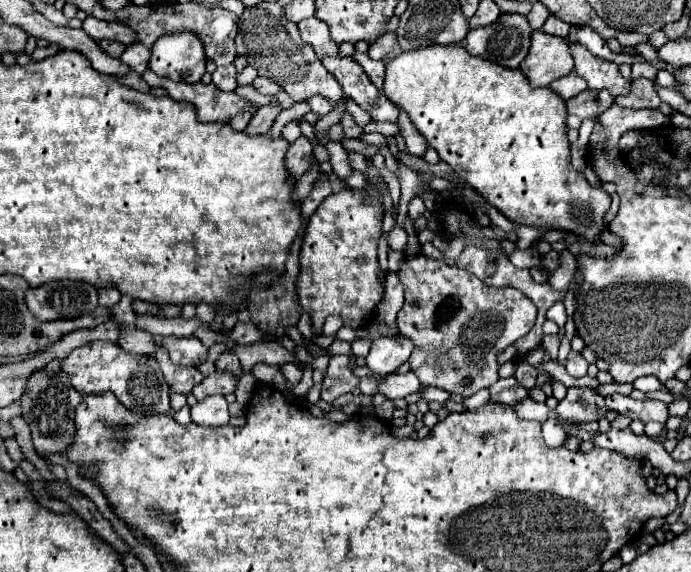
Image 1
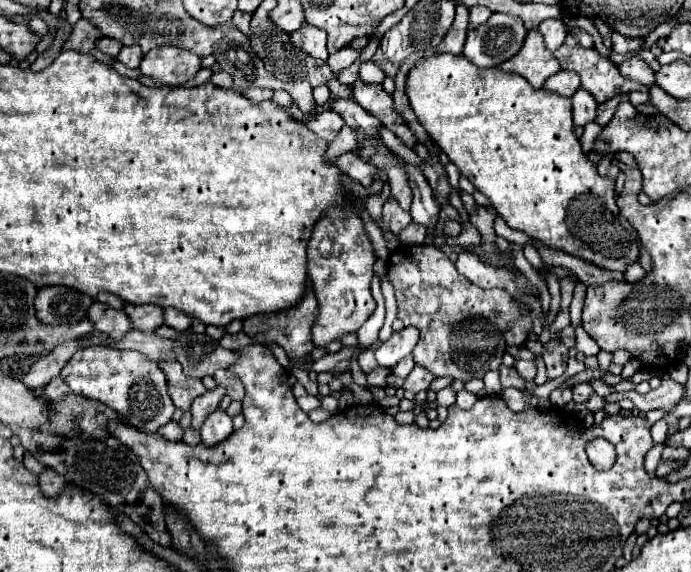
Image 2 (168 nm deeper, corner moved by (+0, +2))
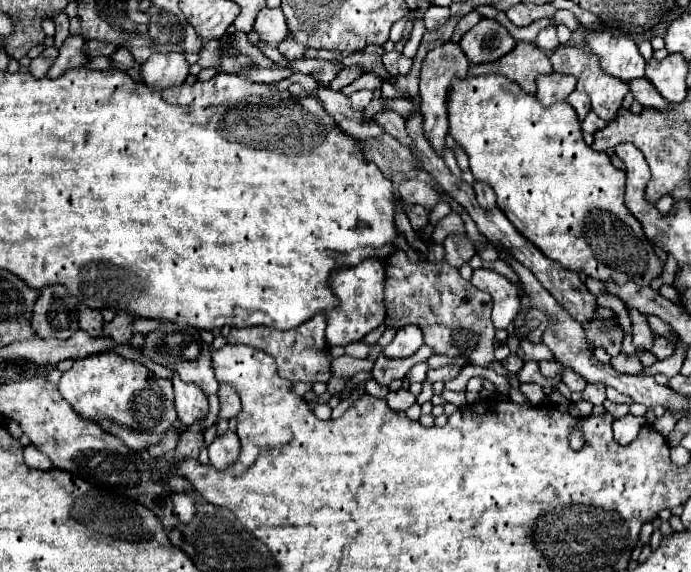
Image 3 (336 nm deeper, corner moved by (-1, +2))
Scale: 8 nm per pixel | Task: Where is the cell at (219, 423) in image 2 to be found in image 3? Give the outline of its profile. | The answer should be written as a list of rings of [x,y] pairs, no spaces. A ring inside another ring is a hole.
[[[227,432],[215,438],[215,442],[209,446],[209,462],[213,464],[215,470],[227,470],[237,462],[239,452],[241,452],[241,446],[239,446],[237,434]]]

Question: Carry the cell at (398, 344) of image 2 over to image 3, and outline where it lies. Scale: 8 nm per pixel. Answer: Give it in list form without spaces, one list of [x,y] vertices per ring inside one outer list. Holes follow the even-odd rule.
[[[409,324],[409,326],[403,326],[397,330],[393,342],[383,352],[389,358],[407,358],[407,356],[415,354],[421,344],[423,344],[421,330],[413,324]]]

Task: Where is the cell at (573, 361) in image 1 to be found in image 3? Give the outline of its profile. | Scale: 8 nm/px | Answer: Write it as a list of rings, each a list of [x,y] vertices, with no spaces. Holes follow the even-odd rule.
[[[620,353],[617,357],[611,358],[610,364],[614,369],[617,369],[618,372],[631,375],[640,374],[644,369],[636,354],[632,356],[625,356]]]

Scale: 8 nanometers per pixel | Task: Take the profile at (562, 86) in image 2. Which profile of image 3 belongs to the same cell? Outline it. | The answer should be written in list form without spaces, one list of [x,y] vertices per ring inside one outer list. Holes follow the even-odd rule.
[[[539,74],[537,76],[537,100],[543,106],[551,106],[555,102],[563,102],[571,92],[575,90],[575,78],[569,78],[567,74]]]

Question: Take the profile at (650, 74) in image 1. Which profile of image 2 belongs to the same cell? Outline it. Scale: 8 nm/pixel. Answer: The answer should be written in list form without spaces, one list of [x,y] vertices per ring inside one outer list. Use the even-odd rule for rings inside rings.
[[[630,58],[620,66],[620,72],[626,78],[632,78],[640,84],[654,84],[654,70],[648,66],[648,62],[640,60],[640,58]]]

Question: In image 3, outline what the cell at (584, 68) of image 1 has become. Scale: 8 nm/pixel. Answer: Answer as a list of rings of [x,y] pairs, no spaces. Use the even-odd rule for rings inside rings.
[[[559,46],[553,54],[551,54],[551,64],[553,64],[553,70],[555,72],[561,72],[561,74],[571,74],[577,78],[577,86],[575,90],[581,90],[585,94],[589,94],[591,98],[591,110],[603,118],[605,122],[611,122],[613,118],[617,118],[617,112],[621,108],[621,100],[623,96],[629,92],[627,84],[621,82],[619,78],[613,78],[609,74],[605,74],[601,68],[599,68],[599,60],[593,58],[589,52],[583,52],[581,48],[571,48],[571,46]]]

